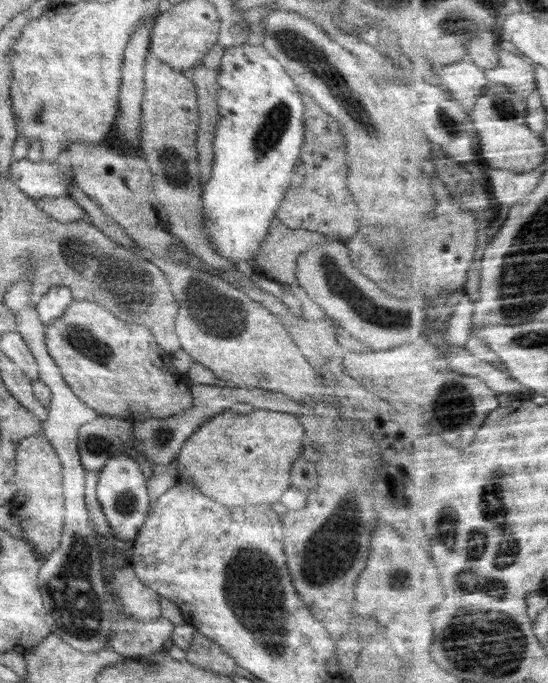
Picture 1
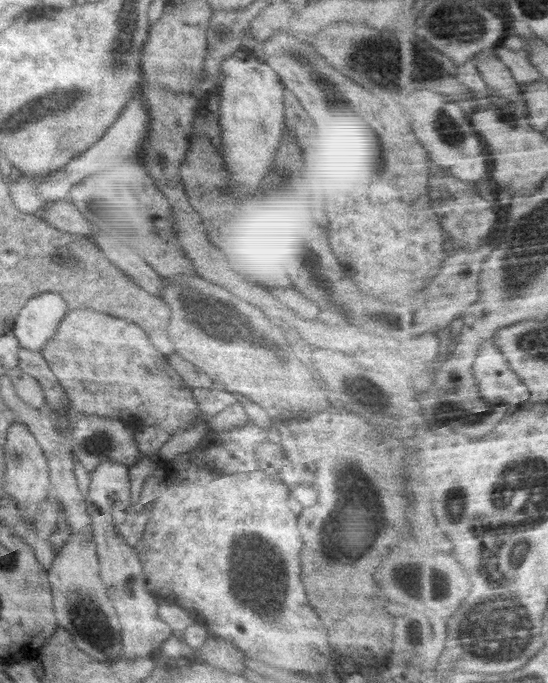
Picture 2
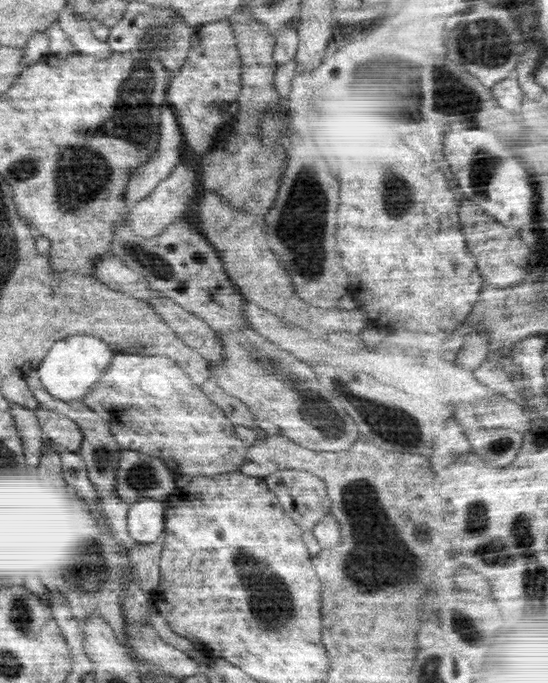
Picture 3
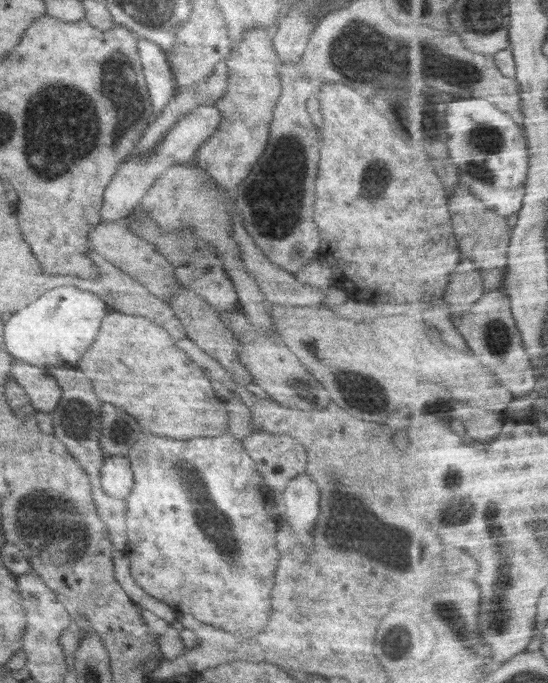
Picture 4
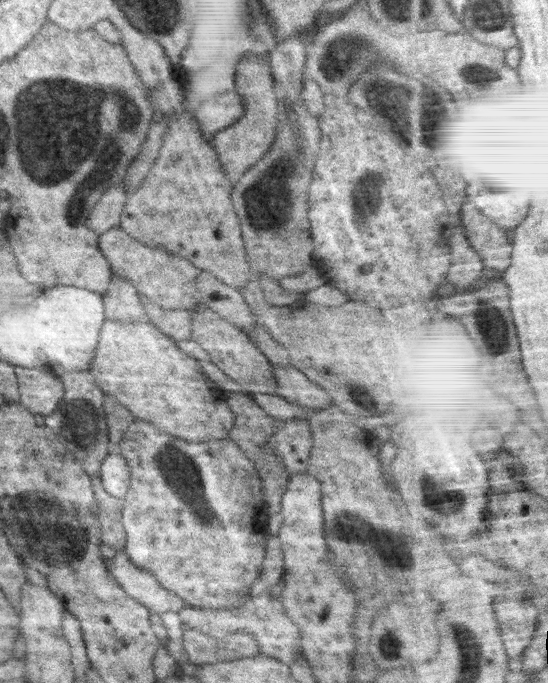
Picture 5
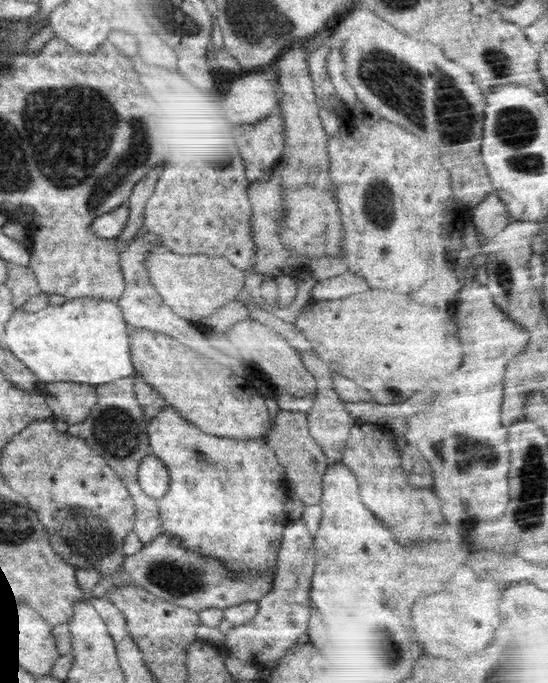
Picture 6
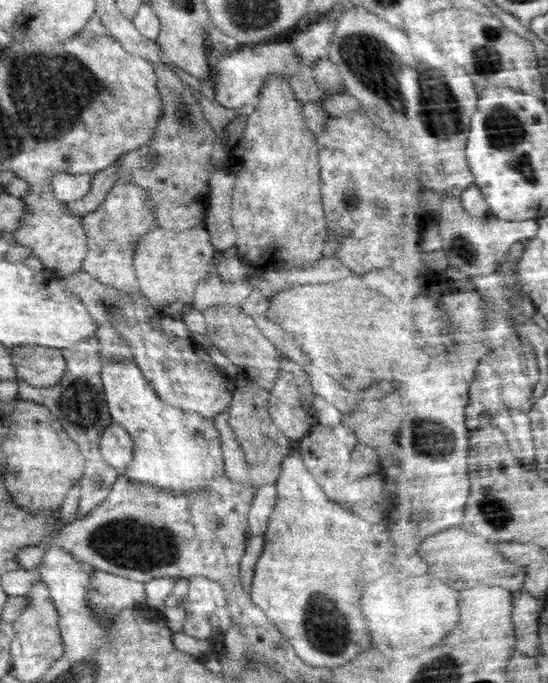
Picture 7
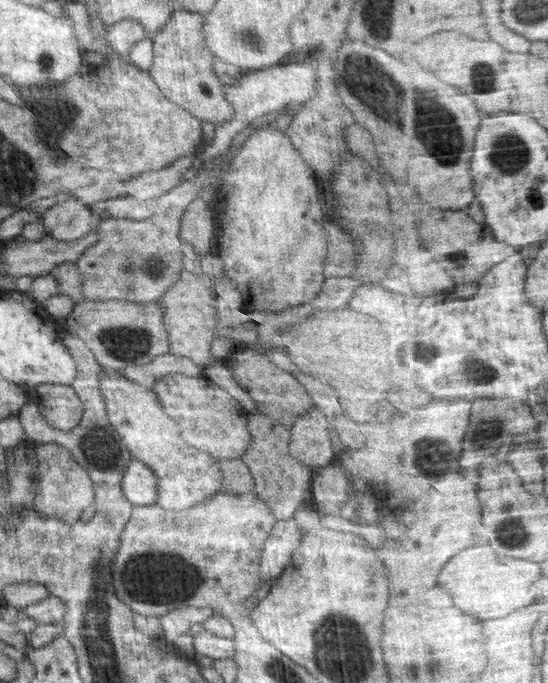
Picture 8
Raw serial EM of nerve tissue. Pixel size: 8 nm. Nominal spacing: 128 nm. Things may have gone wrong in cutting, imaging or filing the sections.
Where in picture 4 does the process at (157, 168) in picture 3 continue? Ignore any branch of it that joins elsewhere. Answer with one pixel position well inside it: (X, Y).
(155, 64)

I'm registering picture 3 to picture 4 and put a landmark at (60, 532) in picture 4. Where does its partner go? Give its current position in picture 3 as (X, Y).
(89, 575)

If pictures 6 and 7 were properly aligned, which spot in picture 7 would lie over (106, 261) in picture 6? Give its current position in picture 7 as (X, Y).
(78, 226)

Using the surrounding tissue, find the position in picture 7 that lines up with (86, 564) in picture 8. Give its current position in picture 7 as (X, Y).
(69, 528)

